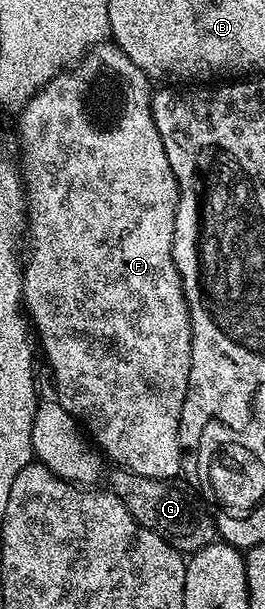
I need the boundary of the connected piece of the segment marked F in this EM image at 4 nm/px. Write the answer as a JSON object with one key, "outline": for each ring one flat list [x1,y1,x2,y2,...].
{"outline":[[113,42,102,44,92,44,87,49,83,59,78,64,68,67,66,70,54,76,44,88,40,88,26,104,22,105,19,116,19,144,23,147,23,160,21,158,21,175,25,185,25,197,27,210,25,213,25,234,27,232,27,256,22,261,23,265,23,303,26,315,37,333,37,340,43,343,43,352,47,355,47,364,51,367,51,372,55,375,54,395,65,410,79,421,80,425,89,433,90,439,97,445,100,453,108,461,116,460,114,463,118,467,126,468,129,472,136,472,145,478,157,478,158,480,175,480,180,475,183,467,183,447,179,444,179,423,181,422,181,410,185,402,185,394,189,386,189,366,191,365,191,319,189,318,189,306,185,302,185,294,181,286,181,274,173,262,173,230,175,229,175,215,177,214,177,202,179,201,179,183,169,166,169,158,165,154,165,146,161,142,161,134,153,122,151,113,151,98,153,95,152,81,141,70,141,66,136,66]]}

